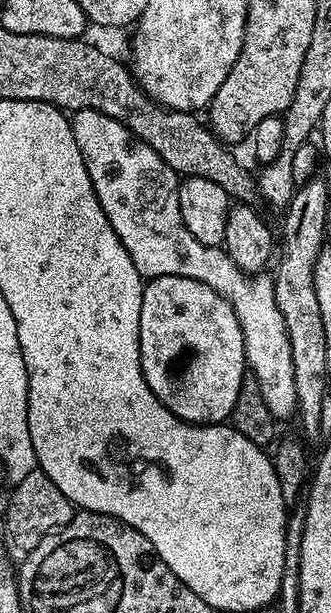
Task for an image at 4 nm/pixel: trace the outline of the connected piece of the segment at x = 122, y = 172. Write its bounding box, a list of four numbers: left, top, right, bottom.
[71,109,297,421]

